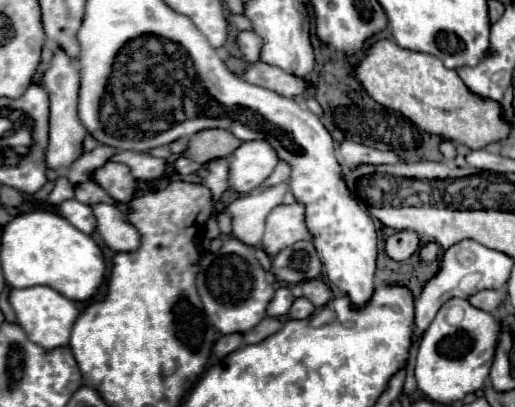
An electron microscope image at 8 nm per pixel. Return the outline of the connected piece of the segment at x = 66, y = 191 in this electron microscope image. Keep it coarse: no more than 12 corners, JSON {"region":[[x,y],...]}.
{"region":[[59,175],[47,203],[57,207],[75,197],[75,185]]}

